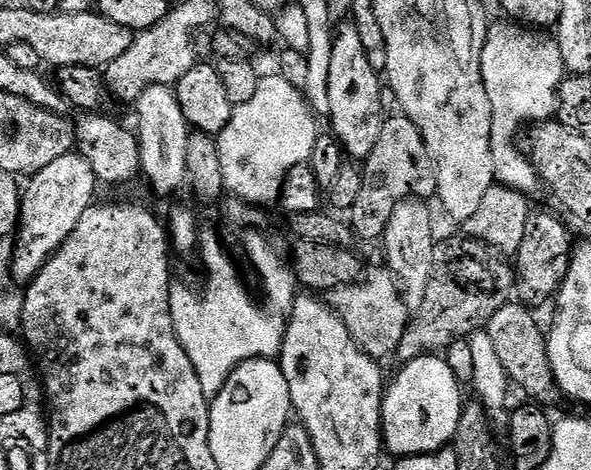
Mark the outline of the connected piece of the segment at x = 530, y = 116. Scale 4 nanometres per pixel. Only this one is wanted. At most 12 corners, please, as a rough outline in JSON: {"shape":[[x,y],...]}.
{"shape":[[492,22],[481,53],[495,178],[534,197],[515,142],[559,109],[558,38]]}

